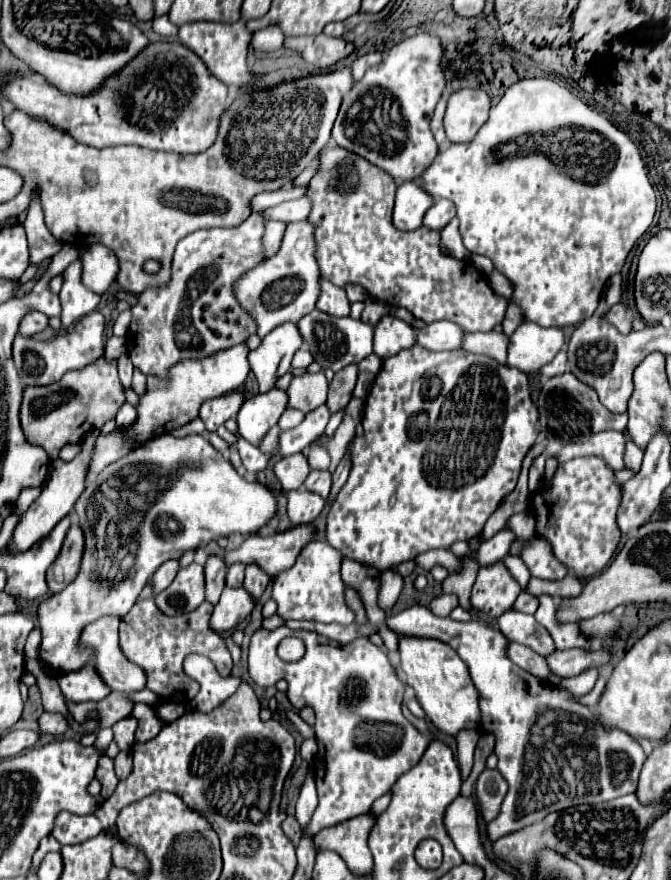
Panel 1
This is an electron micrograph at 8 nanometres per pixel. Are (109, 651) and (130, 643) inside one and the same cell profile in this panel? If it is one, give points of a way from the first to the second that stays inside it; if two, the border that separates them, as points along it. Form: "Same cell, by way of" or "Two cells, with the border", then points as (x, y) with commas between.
Two cells, with the border (120, 619), (118, 635), (121, 652), (123, 652), (125, 658), (129, 659), (129, 662), (132, 662), (133, 664), (140, 666), (145, 671), (146, 688)

